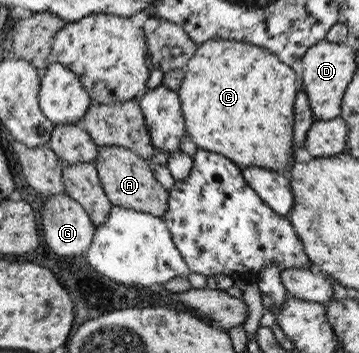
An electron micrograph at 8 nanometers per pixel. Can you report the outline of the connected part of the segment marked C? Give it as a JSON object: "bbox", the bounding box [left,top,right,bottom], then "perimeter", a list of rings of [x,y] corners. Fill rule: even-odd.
{"bbox":[176,38,297,175],"perimeter":[[[212,38],[196,45],[195,52],[183,66],[183,78],[176,93],[179,97],[182,119],[184,120],[184,132],[198,149],[207,150],[228,158],[238,167],[258,166],[259,168],[269,169],[286,175],[291,160],[293,160],[292,151],[292,124],[293,124],[293,105],[297,92],[295,84],[295,73],[289,65],[283,64],[275,54],[260,46],[252,45],[239,41],[223,40]]]}

